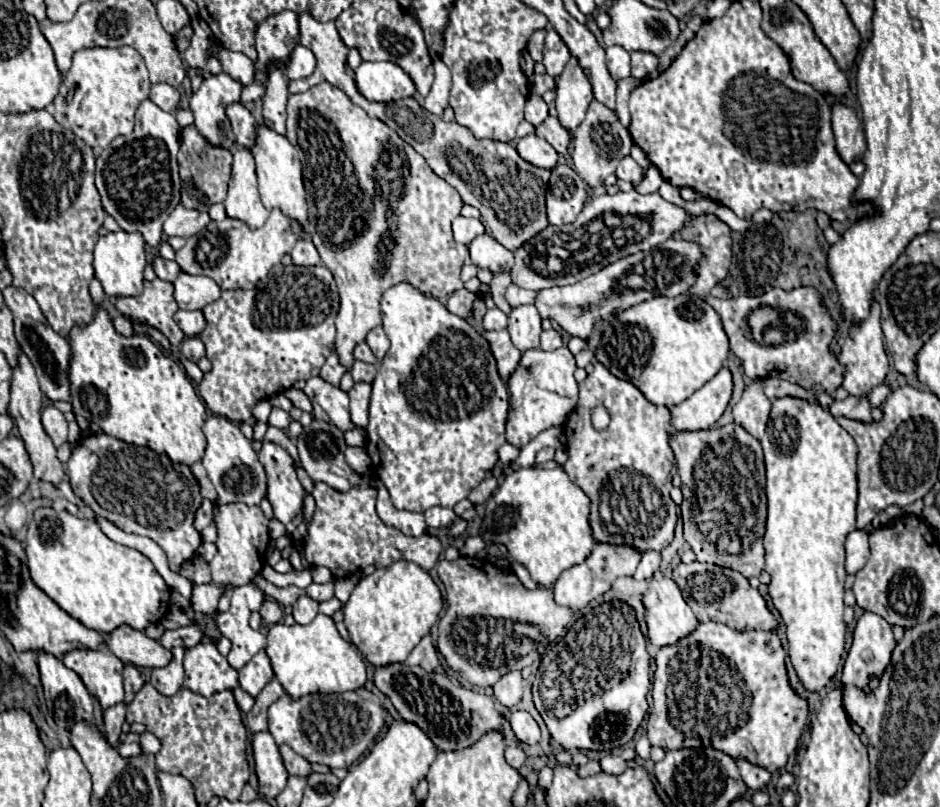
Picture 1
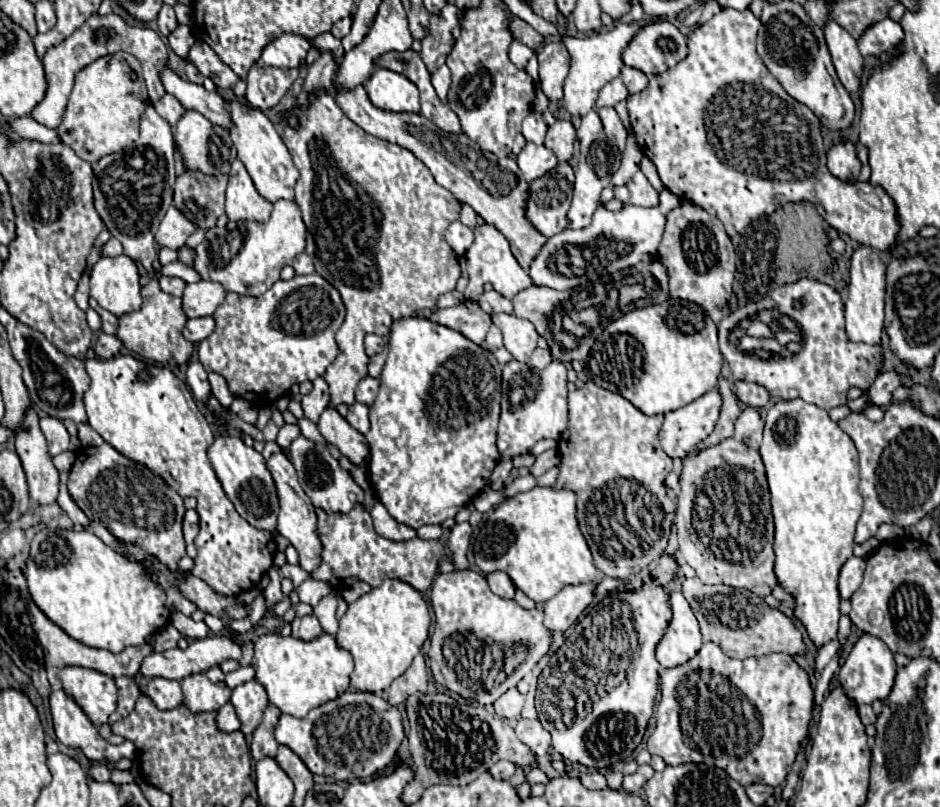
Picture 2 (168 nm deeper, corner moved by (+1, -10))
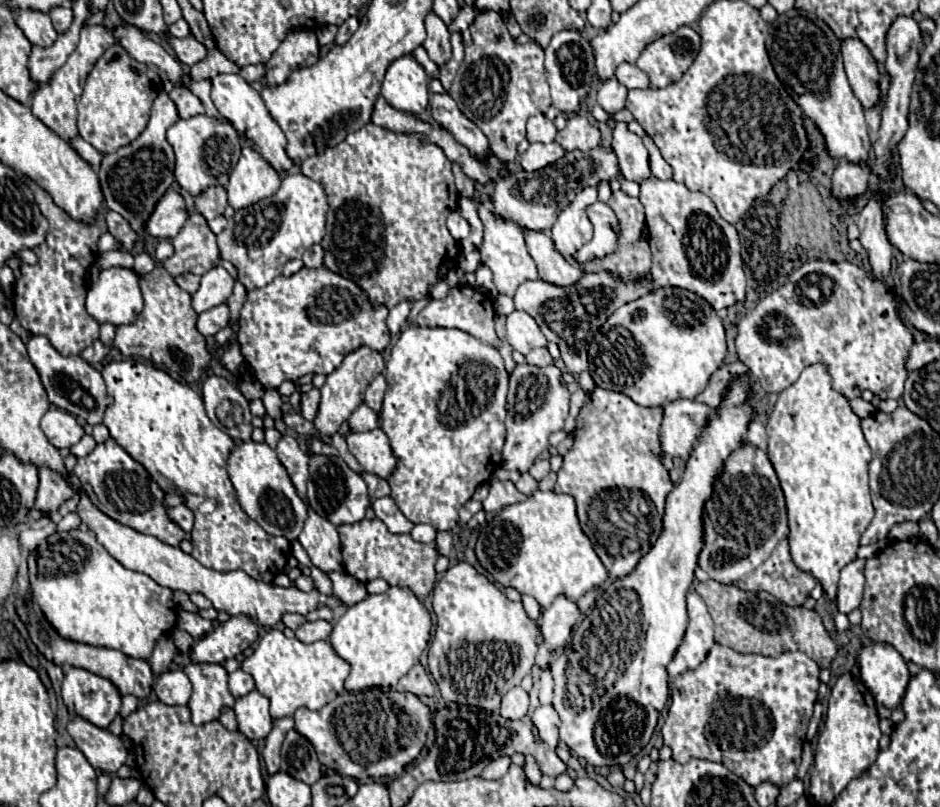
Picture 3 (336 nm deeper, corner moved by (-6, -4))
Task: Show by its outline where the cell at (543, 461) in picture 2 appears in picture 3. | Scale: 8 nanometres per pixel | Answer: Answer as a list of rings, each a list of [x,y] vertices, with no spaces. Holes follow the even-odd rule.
[[[537,460],[537,462],[531,466],[529,474],[531,474],[535,480],[541,480],[543,476],[547,476],[547,474],[549,474],[549,460]]]

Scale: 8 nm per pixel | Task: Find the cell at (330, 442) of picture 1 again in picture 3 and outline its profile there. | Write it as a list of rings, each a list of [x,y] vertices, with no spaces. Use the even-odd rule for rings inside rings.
[[[311,454],[309,458],[307,496],[309,496],[311,508],[333,524],[351,524],[351,522],[363,520],[365,508],[371,502],[367,484],[363,482],[363,478],[355,474],[341,456],[325,456],[325,454]]]

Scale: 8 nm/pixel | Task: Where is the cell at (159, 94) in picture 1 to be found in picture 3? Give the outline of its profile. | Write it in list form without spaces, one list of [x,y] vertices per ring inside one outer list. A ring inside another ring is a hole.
[[[173,88],[169,92],[169,98],[175,102],[179,118],[191,118],[191,116],[197,116],[197,114],[205,114],[201,100],[187,88]]]

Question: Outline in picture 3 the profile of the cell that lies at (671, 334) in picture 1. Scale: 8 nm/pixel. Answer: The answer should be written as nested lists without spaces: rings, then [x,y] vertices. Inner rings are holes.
[[[657,288],[621,306],[607,318],[589,346],[589,372],[597,386],[623,392],[639,406],[665,406],[677,398],[697,398],[727,354],[725,330],[717,312],[701,296],[683,288]]]

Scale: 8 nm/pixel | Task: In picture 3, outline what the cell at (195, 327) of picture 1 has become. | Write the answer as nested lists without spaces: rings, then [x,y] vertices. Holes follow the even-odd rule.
[[[221,304],[221,306],[215,306],[215,308],[199,314],[197,330],[203,336],[215,336],[221,328],[227,326],[227,322],[229,322],[229,308],[227,308],[227,304]]]

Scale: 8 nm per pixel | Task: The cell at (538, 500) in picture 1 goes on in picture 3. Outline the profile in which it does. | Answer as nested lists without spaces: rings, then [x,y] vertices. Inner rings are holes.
[[[537,490],[525,502],[505,506],[491,524],[479,534],[475,546],[481,566],[501,586],[513,586],[521,594],[533,596],[541,608],[547,608],[559,594],[579,600],[587,590],[607,580],[605,566],[597,560],[591,540],[579,526],[571,494]]]

